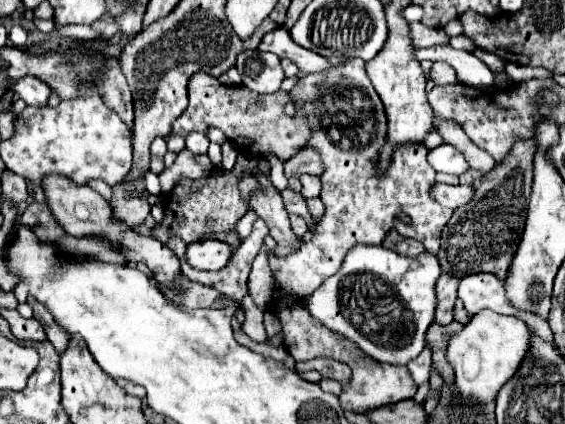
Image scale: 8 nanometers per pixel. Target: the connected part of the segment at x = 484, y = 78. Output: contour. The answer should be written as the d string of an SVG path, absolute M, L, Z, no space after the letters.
M434 46L434 48L426 48L426 50L416 50L414 56L416 56L416 60L448 62L456 70L458 80L462 84L476 86L476 88L488 88L494 84L492 70L470 52L454 50L452 46Z

